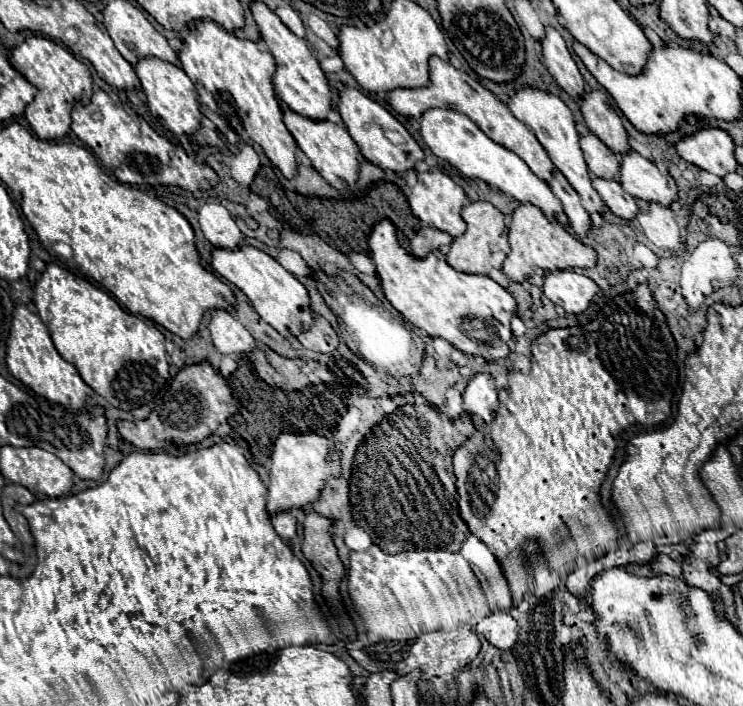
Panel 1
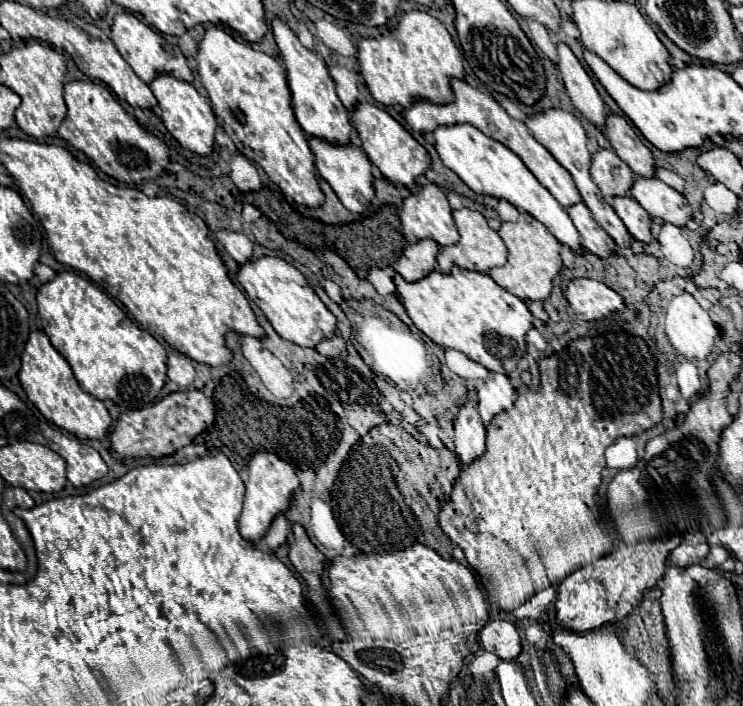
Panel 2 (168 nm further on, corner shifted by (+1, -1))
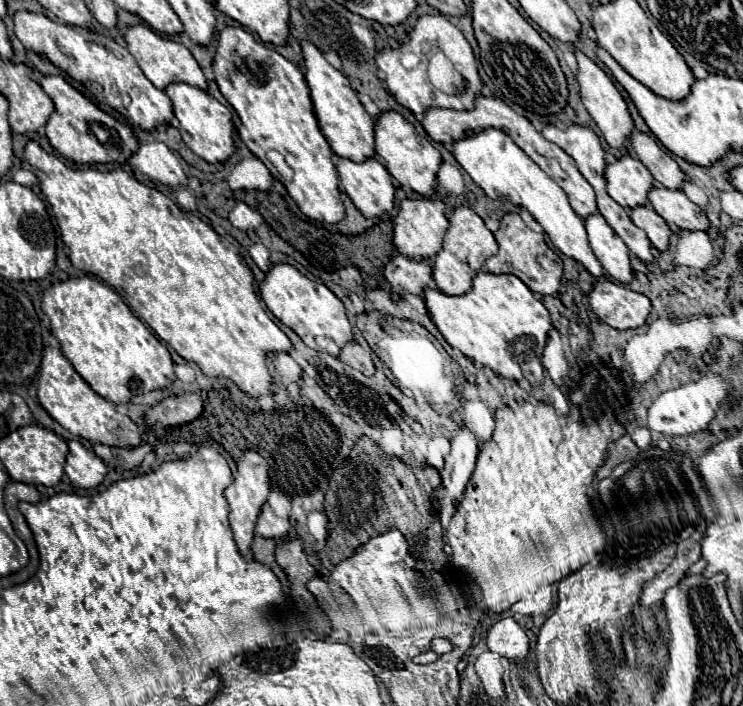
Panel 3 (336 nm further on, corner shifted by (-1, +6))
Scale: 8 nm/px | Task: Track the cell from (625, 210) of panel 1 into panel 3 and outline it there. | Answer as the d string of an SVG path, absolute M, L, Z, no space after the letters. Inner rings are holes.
M648 205L644 207L636 207L636 209L628 209L630 219L646 231L648 239L652 241L652 245L658 251L666 251L670 245L670 237L672 237L672 229L668 227L668 223Z

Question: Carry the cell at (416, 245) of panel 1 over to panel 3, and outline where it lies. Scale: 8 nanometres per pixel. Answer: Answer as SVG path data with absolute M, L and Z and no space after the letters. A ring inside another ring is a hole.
M396 255L384 267L386 285L392 291L392 301L400 301L404 293L420 295L426 289L434 287L432 279L432 263L430 261L410 261L404 255Z

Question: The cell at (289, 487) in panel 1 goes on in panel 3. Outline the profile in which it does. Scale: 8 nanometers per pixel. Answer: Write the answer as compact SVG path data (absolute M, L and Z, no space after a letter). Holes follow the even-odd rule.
M246 451L244 457L242 457L242 463L238 461L238 469L236 469L232 485L228 485L224 489L224 497L226 497L228 507L230 507L228 521L230 521L238 551L244 555L244 559L252 557L252 551L250 551L250 543L252 543L252 537L254 537L252 531L256 527L256 519L258 519L260 507L266 503L266 499L270 495L270 483L268 481L270 481L268 463L256 451Z

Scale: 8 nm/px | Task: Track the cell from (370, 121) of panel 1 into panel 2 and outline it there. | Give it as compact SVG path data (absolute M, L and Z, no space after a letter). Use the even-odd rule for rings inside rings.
M362 102L354 108L352 112L352 124L358 132L358 138L362 140L362 148L368 154L370 162L376 164L382 172L382 176L394 184L402 186L412 186L418 176L422 176L430 168L430 154L426 152L424 146L420 146L408 130L402 128L386 110Z

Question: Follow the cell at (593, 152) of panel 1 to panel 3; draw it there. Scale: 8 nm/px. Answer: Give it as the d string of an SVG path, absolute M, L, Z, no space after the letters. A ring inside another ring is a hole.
M630 155L620 157L616 163L606 167L608 195L622 207L642 207L648 205L648 191L654 187L652 173Z

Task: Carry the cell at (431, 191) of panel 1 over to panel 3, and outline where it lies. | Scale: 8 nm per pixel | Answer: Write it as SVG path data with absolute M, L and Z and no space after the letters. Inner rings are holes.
M404 199L400 203L400 211L394 219L394 237L392 245L396 251L412 261L426 261L436 257L436 253L442 249L444 233L448 231L450 223L444 213L444 203L438 199Z

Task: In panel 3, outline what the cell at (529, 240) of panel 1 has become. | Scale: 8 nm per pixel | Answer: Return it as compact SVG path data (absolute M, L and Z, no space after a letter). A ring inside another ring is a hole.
M518 213L504 215L494 237L498 243L498 253L486 261L488 273L494 273L494 275L512 273L512 275L520 277L538 295L552 295L560 289L562 261L560 261L558 253L546 245L542 233L534 233L532 229L528 229Z

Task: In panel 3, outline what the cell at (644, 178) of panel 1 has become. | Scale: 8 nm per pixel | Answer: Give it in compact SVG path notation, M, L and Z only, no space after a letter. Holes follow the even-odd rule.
M654 187L648 193L648 201L668 225L678 227L680 231L708 231L710 229L710 221L706 213L698 205L694 205L682 191Z

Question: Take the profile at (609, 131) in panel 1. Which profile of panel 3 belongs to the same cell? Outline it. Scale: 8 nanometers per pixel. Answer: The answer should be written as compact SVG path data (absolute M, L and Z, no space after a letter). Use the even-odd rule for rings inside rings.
M632 133L630 137L630 147L638 153L638 159L648 167L648 171L652 173L652 177L668 187L668 189L682 189L684 187L684 171L678 167L678 163L666 153L660 149L660 145L650 139L646 133Z

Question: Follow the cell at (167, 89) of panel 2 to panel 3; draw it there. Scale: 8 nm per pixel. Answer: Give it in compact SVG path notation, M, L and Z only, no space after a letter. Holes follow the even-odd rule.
M172 83L166 87L166 95L170 97L174 105L174 115L180 121L180 133L182 141L204 161L208 163L222 163L228 157L236 153L236 145L232 139L234 131L234 121L232 121L232 111L218 103L214 97L210 97L206 91L196 89L186 83Z

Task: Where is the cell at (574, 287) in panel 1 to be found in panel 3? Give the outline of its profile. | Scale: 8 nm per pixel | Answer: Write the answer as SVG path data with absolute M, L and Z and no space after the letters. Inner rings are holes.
M600 279L590 293L592 311L614 329L642 327L652 311L650 299L620 283Z

